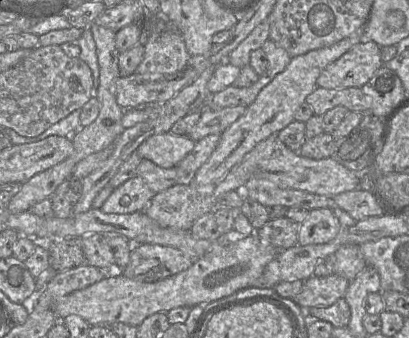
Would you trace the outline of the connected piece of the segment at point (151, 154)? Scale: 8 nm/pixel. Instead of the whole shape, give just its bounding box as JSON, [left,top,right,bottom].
[135,132,195,168]

